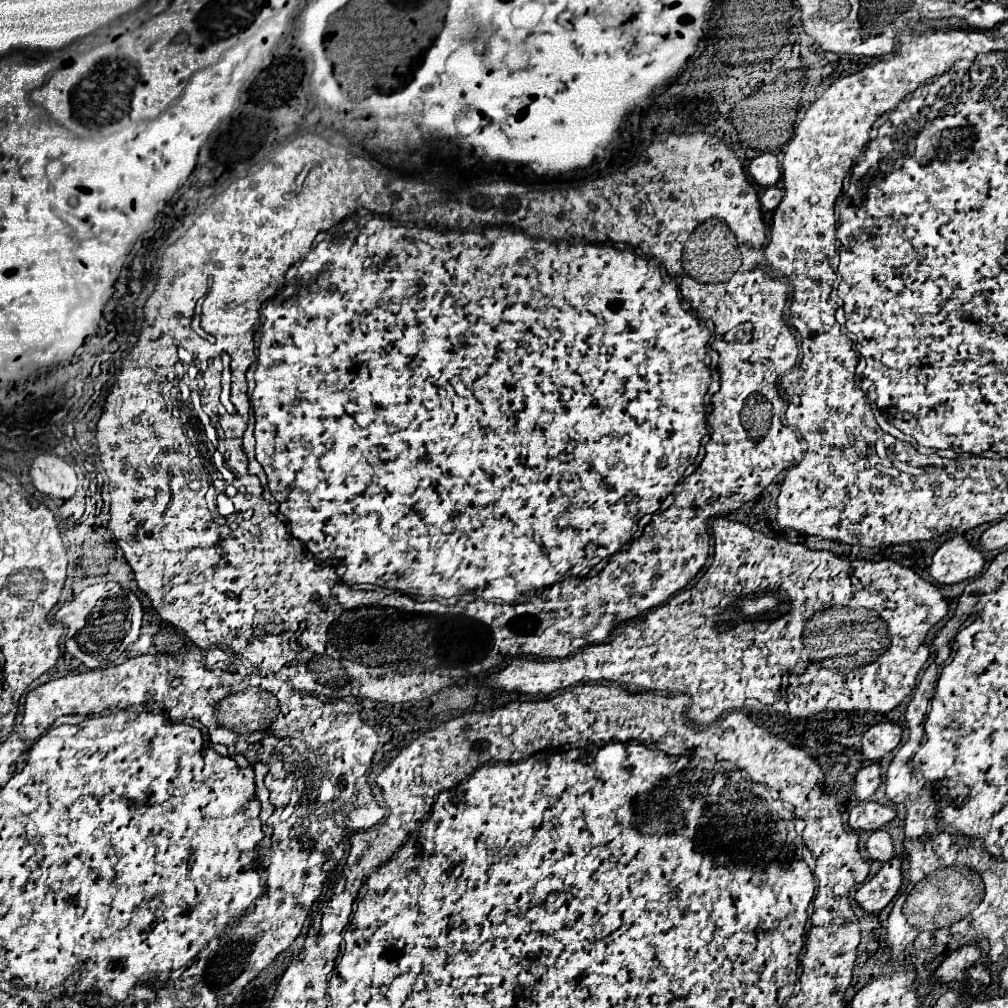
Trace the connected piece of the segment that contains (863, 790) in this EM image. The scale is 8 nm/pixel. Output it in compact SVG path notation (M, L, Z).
M869 764L867 768L859 770L857 778L855 778L855 794L859 800L867 800L871 794L875 794L875 790L881 784L881 770L879 764Z

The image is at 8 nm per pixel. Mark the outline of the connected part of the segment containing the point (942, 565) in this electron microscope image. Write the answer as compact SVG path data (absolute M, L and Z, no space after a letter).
M953 536L939 546L933 556L931 576L939 584L957 584L981 574L985 558L965 536Z

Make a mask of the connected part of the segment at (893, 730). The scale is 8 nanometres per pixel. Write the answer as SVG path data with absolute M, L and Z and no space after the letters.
M881 722L871 726L863 736L863 756L867 760L881 760L901 742L901 726L897 722Z

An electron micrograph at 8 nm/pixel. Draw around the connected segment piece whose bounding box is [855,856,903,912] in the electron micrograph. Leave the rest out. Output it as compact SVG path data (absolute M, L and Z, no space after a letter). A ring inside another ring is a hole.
M895 856L893 860L885 862L883 868L857 890L855 900L865 912L879 912L895 898L901 882L901 860Z

